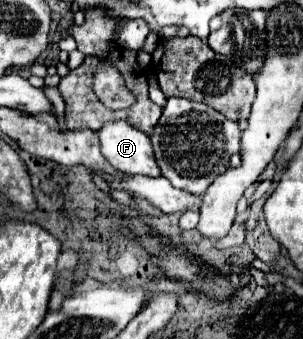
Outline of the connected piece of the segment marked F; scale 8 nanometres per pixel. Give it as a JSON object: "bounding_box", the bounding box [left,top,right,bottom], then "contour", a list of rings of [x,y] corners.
{"bounding_box":[98,120,160,176],"contour":[[[118,120],[98,130],[102,156],[120,172],[160,176],[150,138],[132,124]]]}

